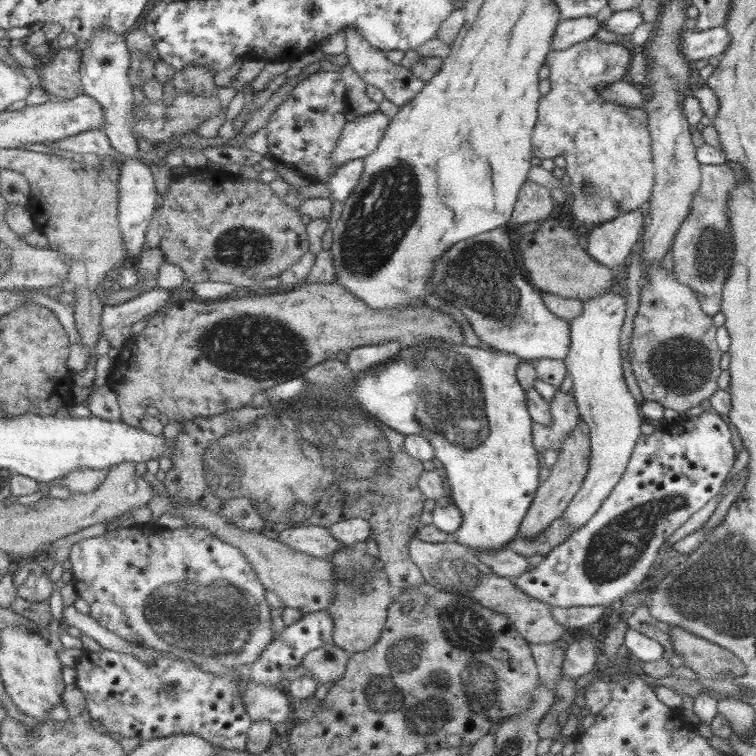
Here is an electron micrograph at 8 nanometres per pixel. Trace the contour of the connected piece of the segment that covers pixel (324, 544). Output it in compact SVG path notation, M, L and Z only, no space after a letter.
M322 526L288 527L279 540L295 550L322 559L333 556L345 545L327 527Z

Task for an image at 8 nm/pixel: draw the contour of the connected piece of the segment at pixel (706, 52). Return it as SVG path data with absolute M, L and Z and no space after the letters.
M723 26L708 28L707 30L683 29L678 34L680 52L687 61L696 61L709 56L719 55L729 44L729 37Z

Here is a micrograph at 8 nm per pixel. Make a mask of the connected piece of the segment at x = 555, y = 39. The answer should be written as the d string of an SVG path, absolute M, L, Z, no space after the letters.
M594 16L561 19L551 37L550 48L551 50L565 50L569 46L593 37L598 29L599 22Z

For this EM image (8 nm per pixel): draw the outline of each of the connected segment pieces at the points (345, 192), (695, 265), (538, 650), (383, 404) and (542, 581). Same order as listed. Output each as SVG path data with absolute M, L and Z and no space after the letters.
M363 159L347 161L343 166L335 170L330 177L328 188L332 191L332 197L336 202L345 202L359 186L364 173Z
M701 164L700 185L695 193L693 193L689 212L679 225L675 236L671 241L671 262L673 266L670 273L673 275L675 282L679 282L683 286L687 286L699 300L700 310L705 315L712 317L721 310L721 288L727 280L730 264L732 263L732 242L730 242L730 234L728 229L728 212L726 212L726 200L729 191L735 186L735 176L733 171L726 164Z
M554 642L545 643L528 643L530 653L532 654L538 680L542 682L549 690L554 690L554 684L560 674L565 648L556 646Z
M429 338L422 345L403 348L399 358L389 364L381 363L377 368L358 374L350 384L357 402L361 402L361 406L385 426L405 436L419 434L432 442L436 458L444 465L450 483L451 504L461 513L461 524L451 533L451 539L468 548L474 547L474 550L503 547L516 536L519 523L540 483L526 396L514 377L522 362L513 354L471 348L464 342L453 345L443 338Z
M711 410L703 411L699 416L691 417L690 419L682 418L682 422L673 424L671 428L655 429L655 432L649 434L649 436L641 434L635 441L625 470L621 473L619 480L617 480L615 486L609 491L605 500L601 502L601 506L597 507L593 516L591 516L583 526L580 526L577 531L571 532L564 542L554 546L548 554L545 555L543 562L537 564L537 566L529 570L529 572L521 573L517 577L514 577L512 583L518 586L521 592L528 594L531 598L543 602L543 604L548 606L599 606L602 604L610 605L612 602L615 602L615 600L621 600L625 594L629 594L629 592L633 592L633 590L641 587L641 584L647 578L646 574L650 573L649 569L655 560L655 556L657 556L659 546L661 546L661 544L673 534L673 531L677 530L693 512L697 512L705 502L711 500L711 498L716 495L717 490L719 490L719 487L723 484L723 480L725 480L725 476L727 476L727 472L731 470L735 456L736 454L731 444L731 436L727 423Z

